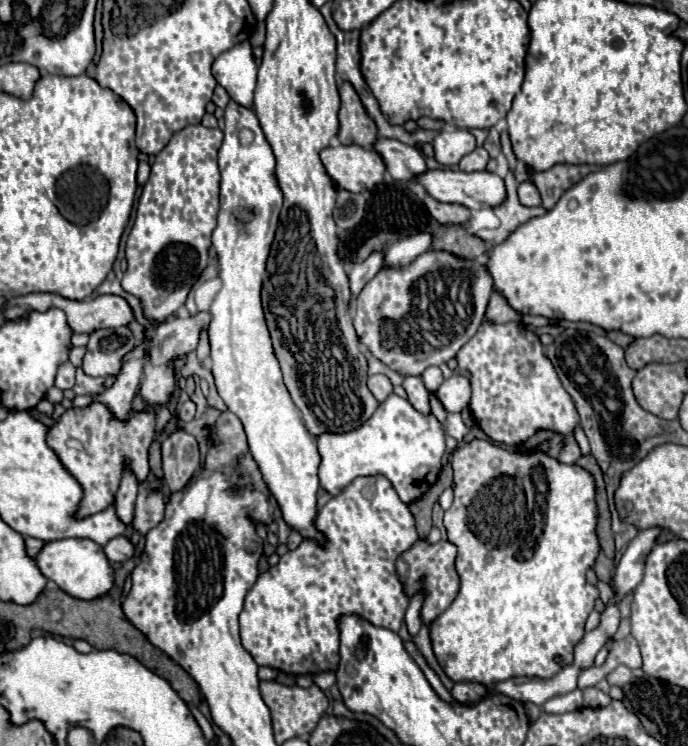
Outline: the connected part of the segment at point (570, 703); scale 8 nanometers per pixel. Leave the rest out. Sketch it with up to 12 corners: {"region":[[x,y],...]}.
{"region":[[580,690],[554,696],[542,704],[548,714],[582,708]]}

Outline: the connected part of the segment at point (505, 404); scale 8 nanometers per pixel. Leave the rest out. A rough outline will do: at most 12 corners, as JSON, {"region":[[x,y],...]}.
{"region":[[484,322],[456,354],[470,410],[494,442],[536,430],[582,452],[580,422],[540,338]]}

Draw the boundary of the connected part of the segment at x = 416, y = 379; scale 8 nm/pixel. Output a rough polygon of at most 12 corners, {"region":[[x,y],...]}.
{"region":[[404,376],[410,404],[430,412],[428,390],[420,376]]}

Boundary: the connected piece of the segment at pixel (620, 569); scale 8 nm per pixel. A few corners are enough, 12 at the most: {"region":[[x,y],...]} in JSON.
{"region":[[660,528],[640,530],[616,566],[616,594],[622,600],[644,574],[644,560]]}

